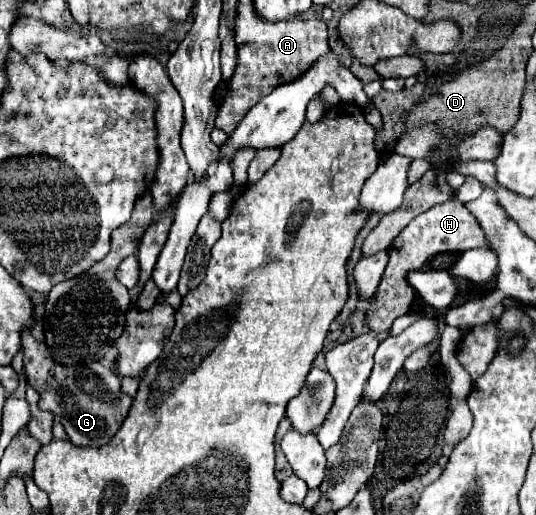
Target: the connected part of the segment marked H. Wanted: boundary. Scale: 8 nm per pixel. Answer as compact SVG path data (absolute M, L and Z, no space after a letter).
M452 198L444 204L436 204L434 208L416 216L392 242L394 252L390 252L390 262L378 286L376 302L370 304L370 310L368 310L370 328L374 332L388 334L392 328L392 322L410 310L414 302L414 290L406 280L408 272L420 270L428 258L440 252L466 252L470 248L478 248L484 244L486 244L484 230L480 228L478 220L468 212L468 208L458 198Z

